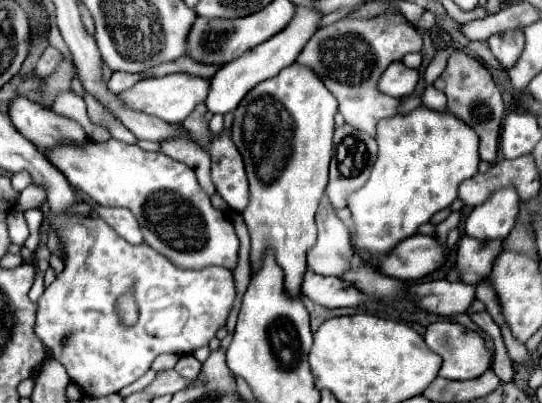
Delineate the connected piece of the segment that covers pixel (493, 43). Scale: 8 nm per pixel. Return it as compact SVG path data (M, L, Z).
M521 30L515 32L505 32L505 34L497 34L491 36L487 40L493 56L499 60L499 64L509 70L515 66L515 62L519 60L521 52L523 52L523 44L525 44L525 36Z

